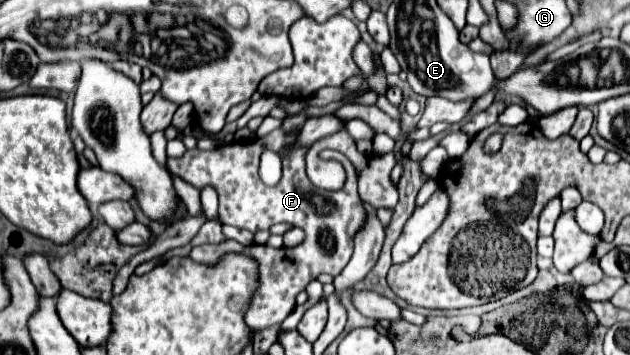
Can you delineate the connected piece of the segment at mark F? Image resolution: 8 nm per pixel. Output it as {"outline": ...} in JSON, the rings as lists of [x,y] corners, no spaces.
{"outline":[[[270,133],[264,139],[254,139],[252,143],[232,143],[228,147],[218,147],[214,151],[192,149],[186,151],[180,159],[168,159],[168,169],[174,175],[180,175],[190,185],[214,185],[218,189],[220,199],[220,221],[228,225],[236,225],[242,229],[268,229],[274,223],[290,223],[300,227],[306,237],[302,245],[296,247],[280,247],[280,249],[262,249],[258,243],[242,245],[238,241],[226,239],[216,245],[198,245],[192,247],[190,257],[198,263],[214,263],[224,251],[240,251],[244,255],[252,255],[260,261],[260,291],[256,291],[256,299],[252,299],[252,307],[248,309],[246,323],[254,331],[268,329],[272,325],[280,325],[296,307],[296,295],[306,289],[306,285],[316,279],[320,273],[330,273],[336,277],[348,263],[352,255],[352,245],[356,233],[364,227],[368,213],[364,201],[358,195],[356,173],[348,157],[338,151],[322,151],[322,159],[336,159],[346,169],[346,183],[340,191],[324,191],[312,187],[304,171],[304,151],[292,151],[282,161],[282,181],[276,187],[266,187],[258,177],[258,159],[262,145],[280,151],[284,143],[292,143],[294,137],[284,133]]]}

